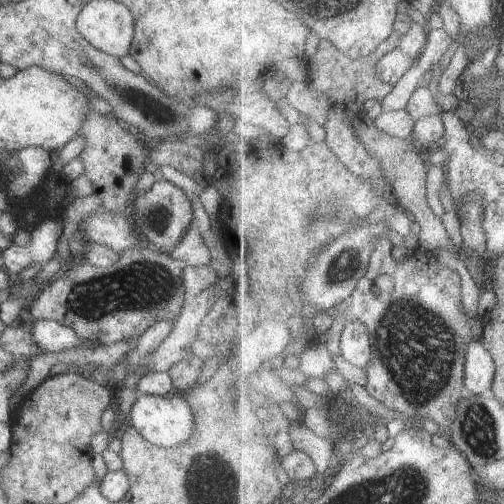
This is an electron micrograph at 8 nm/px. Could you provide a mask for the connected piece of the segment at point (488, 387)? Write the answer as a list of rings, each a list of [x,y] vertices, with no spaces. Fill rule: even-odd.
[[[479,338],[469,343],[467,357],[467,393],[485,395],[492,393],[497,380],[497,363],[494,354]]]

